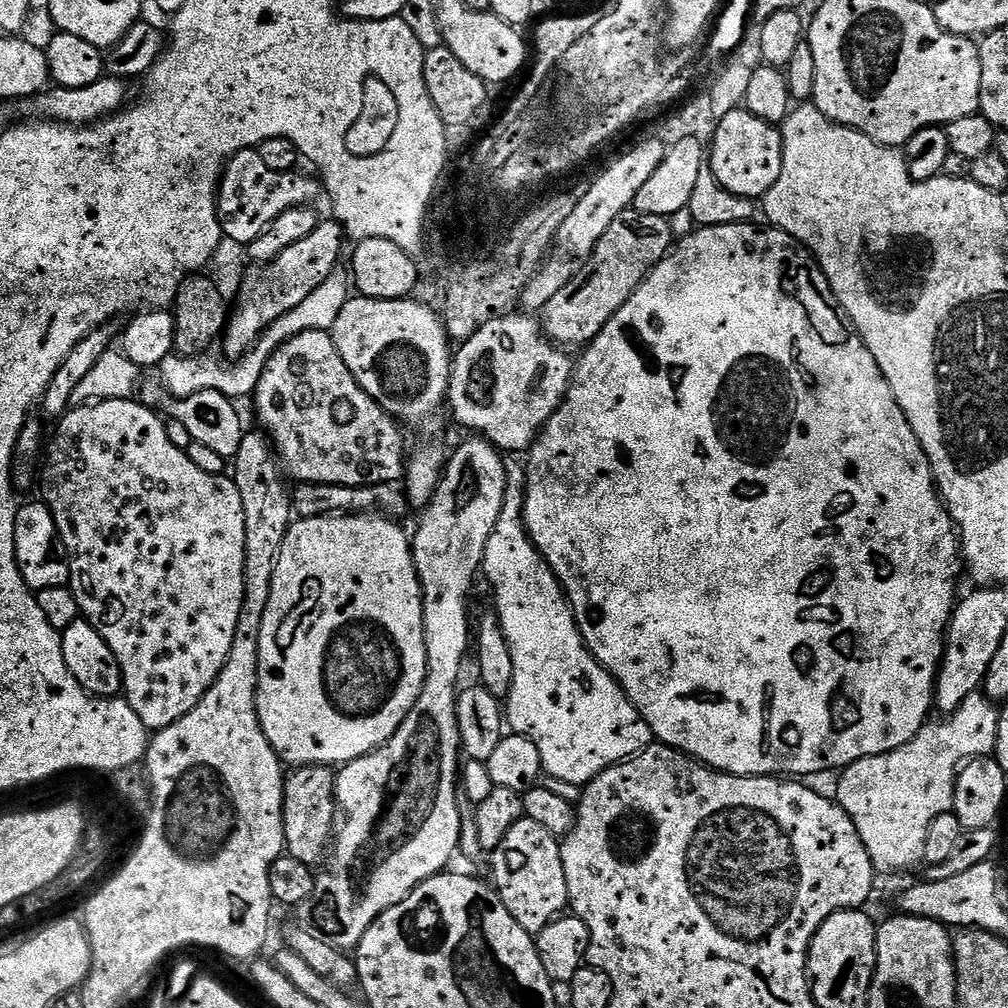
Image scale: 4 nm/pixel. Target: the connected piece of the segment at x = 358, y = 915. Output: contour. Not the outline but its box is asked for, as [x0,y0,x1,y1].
[302,438,506,950]

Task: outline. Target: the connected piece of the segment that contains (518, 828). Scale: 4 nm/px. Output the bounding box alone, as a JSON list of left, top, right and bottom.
[490,818,569,934]

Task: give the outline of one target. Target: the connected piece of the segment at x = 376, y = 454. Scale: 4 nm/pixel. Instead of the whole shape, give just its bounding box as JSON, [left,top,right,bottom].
[254,330,406,488]

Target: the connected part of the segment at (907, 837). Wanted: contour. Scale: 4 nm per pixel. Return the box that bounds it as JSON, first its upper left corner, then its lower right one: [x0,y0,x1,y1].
[834,696,1000,874]

